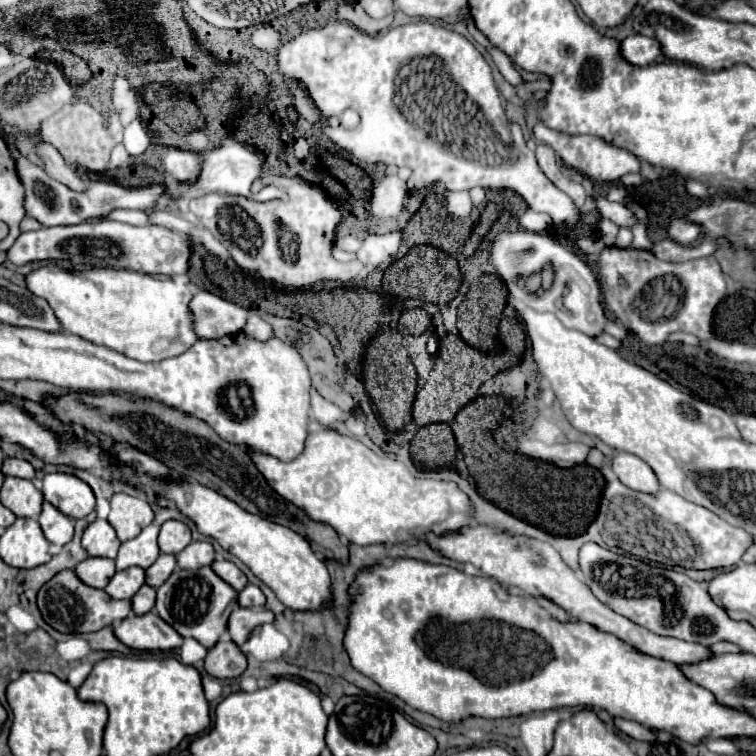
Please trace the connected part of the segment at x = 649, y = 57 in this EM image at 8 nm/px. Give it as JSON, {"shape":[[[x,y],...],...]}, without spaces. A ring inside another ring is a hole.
{"shape":[[[629,36],[621,42],[621,54],[625,56],[625,60],[629,60],[635,66],[647,66],[651,62],[655,62],[655,58],[659,56],[661,44],[657,38],[649,38],[649,36]]]}

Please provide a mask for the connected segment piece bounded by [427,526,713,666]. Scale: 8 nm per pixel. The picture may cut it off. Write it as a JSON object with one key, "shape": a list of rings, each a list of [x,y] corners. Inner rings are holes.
{"shape":[[[467,526],[465,530],[461,530],[457,534],[447,534],[441,538],[437,538],[435,534],[427,534],[427,542],[435,550],[445,554],[447,558],[453,558],[455,562],[469,562],[475,568],[479,568],[483,574],[487,574],[499,582],[519,586],[525,592],[529,592],[531,596],[549,598],[551,602],[561,606],[565,612],[569,612],[573,618],[587,622],[601,632],[609,632],[649,656],[663,658],[663,660],[675,662],[679,666],[697,664],[697,662],[713,656],[713,652],[707,646],[685,642],[679,638],[657,636],[657,634],[645,630],[643,626],[637,626],[629,618],[613,612],[609,606],[605,606],[601,600],[595,598],[595,594],[589,590],[589,586],[565,566],[565,562],[557,554],[557,550],[553,550],[553,546],[549,546],[547,542],[537,542],[537,540],[525,538],[525,536],[513,536],[513,534],[495,530],[491,526],[475,526],[475,528]]]}

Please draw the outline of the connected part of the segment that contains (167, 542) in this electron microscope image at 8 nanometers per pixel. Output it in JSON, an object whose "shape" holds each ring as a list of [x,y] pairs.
{"shape":[[[167,520],[161,526],[159,548],[165,554],[179,554],[187,544],[191,544],[191,530],[179,520]]]}

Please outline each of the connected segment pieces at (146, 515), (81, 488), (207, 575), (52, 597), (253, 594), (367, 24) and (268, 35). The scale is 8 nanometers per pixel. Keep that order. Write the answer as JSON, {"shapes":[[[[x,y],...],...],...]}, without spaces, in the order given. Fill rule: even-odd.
{"shapes":[[[[113,494],[109,524],[115,528],[121,542],[135,538],[151,522],[153,510],[145,500],[127,494]]],[[[47,474],[43,478],[41,492],[47,502],[57,506],[63,514],[69,514],[69,518],[79,520],[95,510],[93,490],[73,474]]],[[[203,566],[199,570],[181,570],[177,568],[163,586],[157,588],[157,604],[155,610],[169,622],[181,636],[195,638],[205,648],[217,644],[219,636],[227,630],[225,626],[225,610],[237,600],[237,592],[221,580],[211,566]]],[[[61,570],[55,574],[37,596],[37,606],[41,610],[43,620],[63,632],[63,634],[85,634],[85,632],[97,632],[105,626],[111,626],[117,620],[123,620],[131,614],[131,602],[129,600],[113,600],[105,590],[91,588],[83,584],[73,570]]],[[[247,584],[245,590],[239,592],[239,606],[245,608],[261,608],[265,604],[265,594],[261,592],[261,588]]],[[[343,4],[343,6],[339,6],[337,12],[335,12],[335,18],[351,22],[359,30],[363,30],[363,32],[367,32],[371,36],[377,36],[383,28],[389,28],[389,24],[391,24],[391,18],[383,18],[383,20],[369,18],[365,14],[365,10],[361,10],[359,4]]],[[[261,24],[255,28],[255,32],[251,36],[251,44],[259,50],[275,52],[279,48],[279,32],[269,24]]]]}

